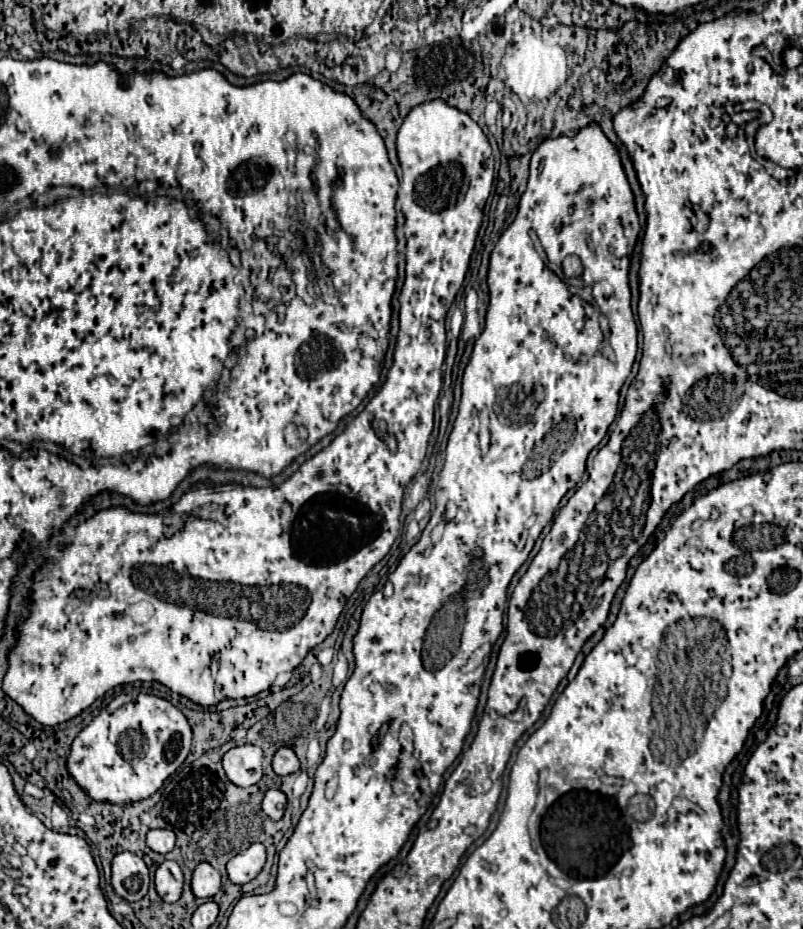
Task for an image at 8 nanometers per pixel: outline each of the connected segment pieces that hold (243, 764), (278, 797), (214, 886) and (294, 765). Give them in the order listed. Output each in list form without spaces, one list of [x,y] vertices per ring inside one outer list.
[[[254,744],[230,748],[222,756],[222,768],[236,786],[252,786],[262,778],[262,748]]]
[[[268,790],[268,792],[264,794],[262,810],[264,810],[272,820],[282,818],[284,808],[286,808],[286,794],[284,794],[282,790]]]
[[[206,862],[196,864],[192,872],[192,892],[196,898],[212,898],[220,890],[220,872]]]
[[[280,748],[276,750],[274,758],[272,758],[272,770],[280,776],[286,776],[286,774],[292,774],[296,770],[300,770],[300,762],[296,758],[296,754],[292,752],[292,748]]]

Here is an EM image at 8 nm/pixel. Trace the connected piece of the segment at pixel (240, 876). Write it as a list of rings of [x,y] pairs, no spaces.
[[[260,842],[250,844],[244,852],[236,854],[226,864],[230,882],[234,882],[234,884],[246,884],[246,882],[250,882],[262,870],[264,862],[266,862],[266,848]]]

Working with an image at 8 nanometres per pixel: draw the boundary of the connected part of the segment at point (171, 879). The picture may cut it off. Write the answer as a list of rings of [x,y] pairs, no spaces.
[[[164,860],[156,874],[154,874],[154,884],[156,884],[156,892],[164,902],[176,902],[182,894],[182,870],[174,860]]]

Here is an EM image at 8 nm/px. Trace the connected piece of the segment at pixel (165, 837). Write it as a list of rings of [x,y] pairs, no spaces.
[[[154,828],[154,830],[148,830],[146,834],[146,846],[158,854],[166,854],[174,848],[176,844],[176,836],[172,830],[160,830],[160,828]]]

